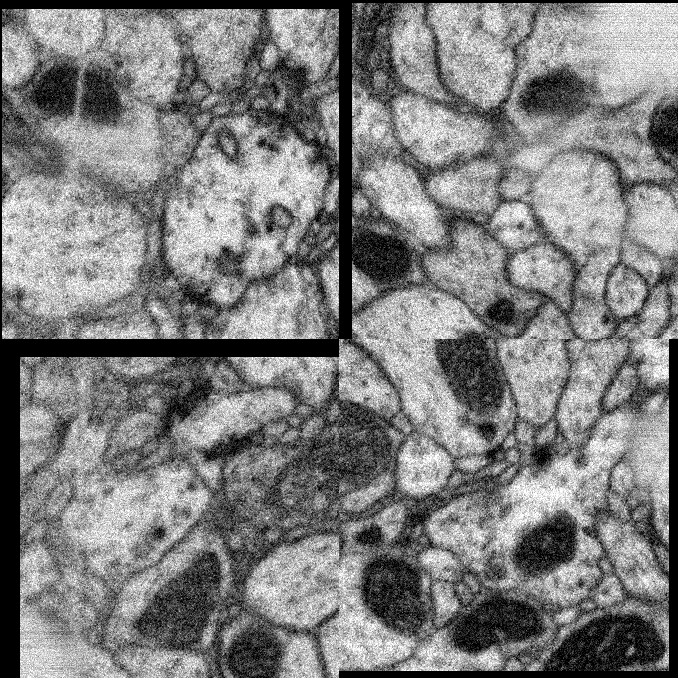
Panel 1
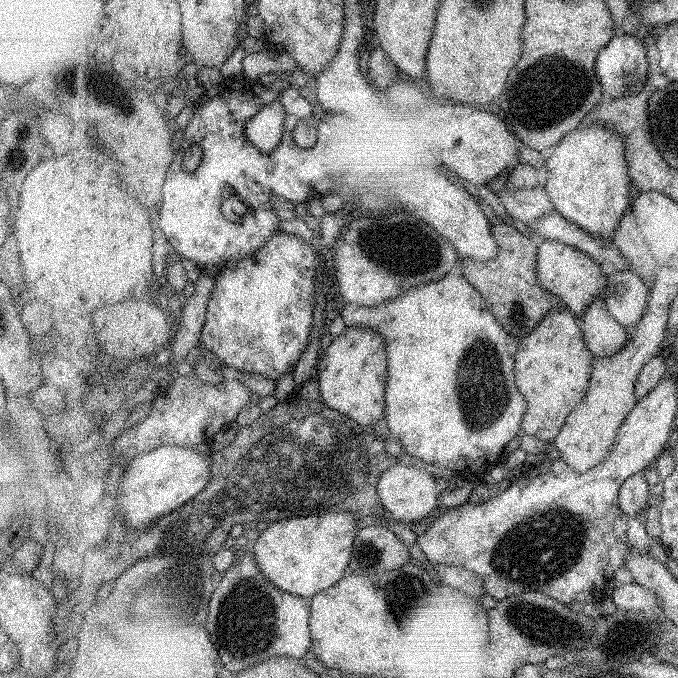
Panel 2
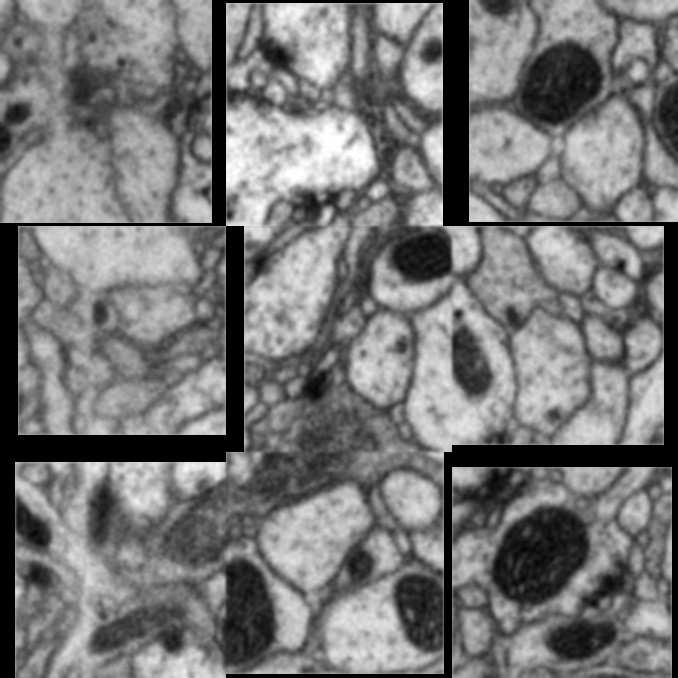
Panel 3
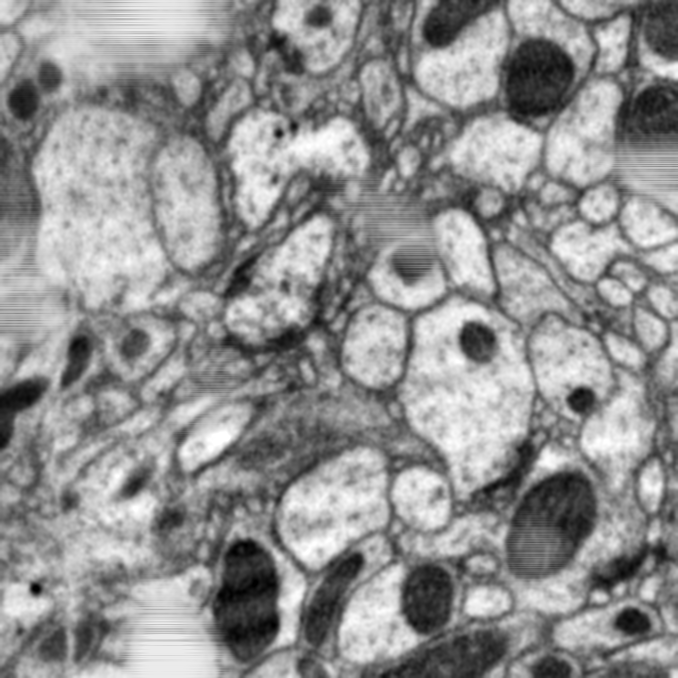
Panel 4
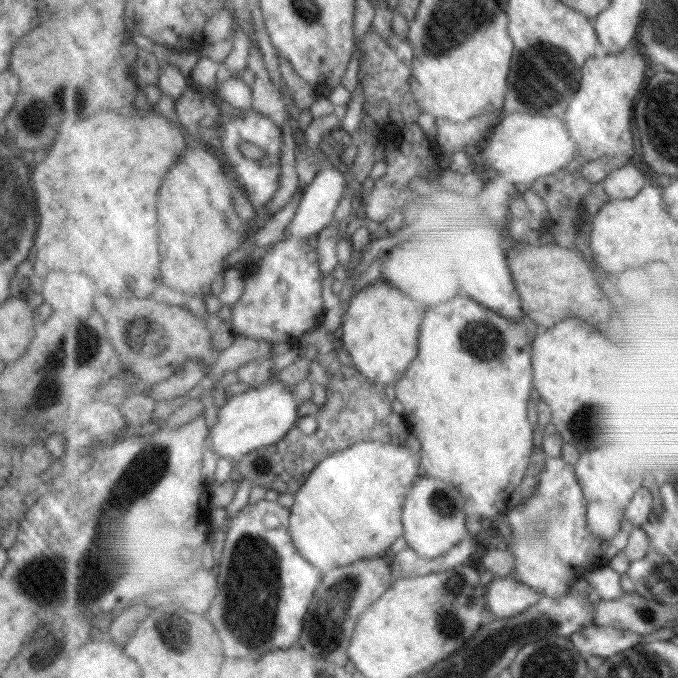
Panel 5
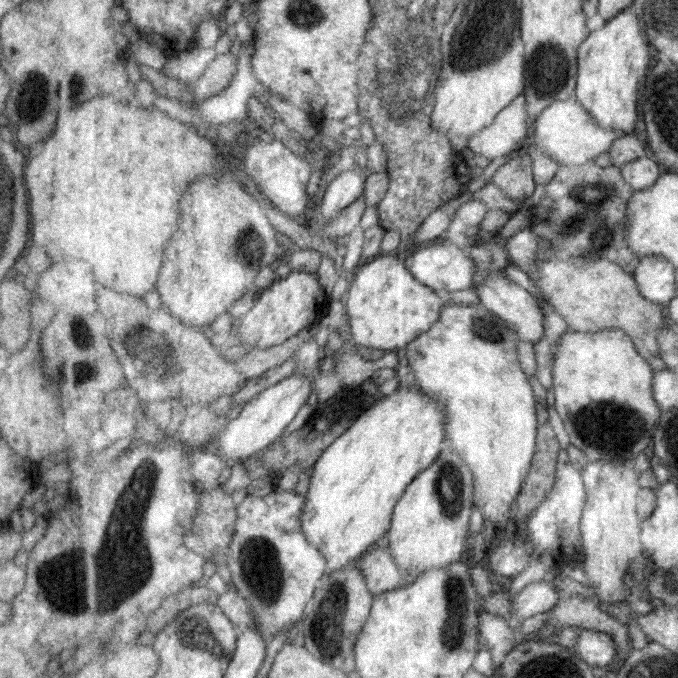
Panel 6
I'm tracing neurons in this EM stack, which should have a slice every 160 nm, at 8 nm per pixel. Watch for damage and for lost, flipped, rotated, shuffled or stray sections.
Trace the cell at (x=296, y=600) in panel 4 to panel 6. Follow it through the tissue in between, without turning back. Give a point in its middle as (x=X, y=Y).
(x=274, y=568)

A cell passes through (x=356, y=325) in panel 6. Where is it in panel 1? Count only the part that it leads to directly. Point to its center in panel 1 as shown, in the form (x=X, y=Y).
(x=350, y=373)

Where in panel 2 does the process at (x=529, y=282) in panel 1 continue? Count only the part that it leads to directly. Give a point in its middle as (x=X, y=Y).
(x=567, y=271)

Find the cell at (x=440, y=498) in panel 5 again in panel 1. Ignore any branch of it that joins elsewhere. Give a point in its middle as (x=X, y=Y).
(x=425, y=470)

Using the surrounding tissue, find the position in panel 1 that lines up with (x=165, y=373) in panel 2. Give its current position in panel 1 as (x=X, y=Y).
(x=187, y=388)

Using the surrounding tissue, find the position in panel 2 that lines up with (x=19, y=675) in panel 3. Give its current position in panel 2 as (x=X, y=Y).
(x=26, y=664)

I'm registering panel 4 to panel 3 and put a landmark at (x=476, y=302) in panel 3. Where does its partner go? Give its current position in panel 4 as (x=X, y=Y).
(x=485, y=311)

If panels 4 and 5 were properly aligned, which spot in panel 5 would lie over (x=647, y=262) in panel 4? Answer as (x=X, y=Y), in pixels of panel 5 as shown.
(x=671, y=257)

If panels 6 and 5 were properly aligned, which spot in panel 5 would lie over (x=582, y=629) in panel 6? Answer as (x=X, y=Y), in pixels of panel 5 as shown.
(x=578, y=620)

